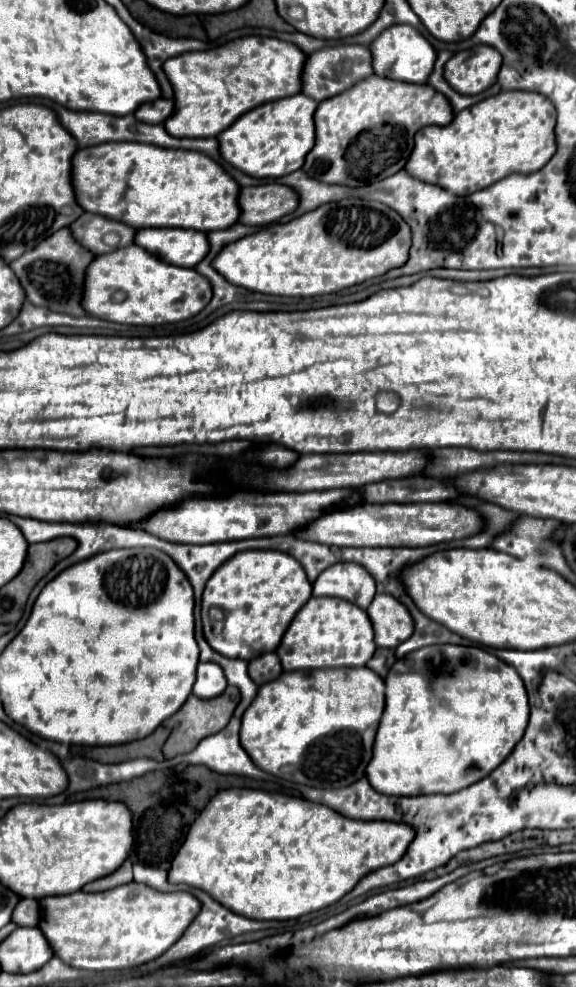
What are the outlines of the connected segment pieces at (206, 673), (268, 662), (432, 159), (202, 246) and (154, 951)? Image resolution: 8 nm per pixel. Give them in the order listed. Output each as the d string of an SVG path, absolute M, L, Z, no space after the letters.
M199 663L197 667L197 681L193 685L193 693L201 699L217 697L225 691L227 679L223 669L217 663Z
M263 653L261 657L255 657L249 661L249 677L257 683L263 685L267 681L273 681L275 677L281 675L281 661L277 653Z
M503 91L499 95L487 97L481 103L463 109L461 113L455 115L453 123L445 127L425 127L415 135L415 149L405 165L405 169L427 183L437 183L443 189L459 195L471 195L475 191L481 191L503 177L511 173L531 173L539 171L557 151L557 141L555 141L555 107L553 103L533 91Z
M139 229L135 243L171 265L197 265L209 253L209 239L193 229Z
M131 881L127 885L119 885L115 889L101 893L75 891L71 895L45 897L41 899L41 909L43 917L39 921L39 929L43 931L51 949L61 961L77 969L115 971L115 969L129 969L143 965L165 953L165 949L169 949L169 945L173 945L173 941L177 941L177 937L181 937L181 933L189 927L193 917L197 917L197 913L201 911L201 903L189 891L161 893L149 885Z

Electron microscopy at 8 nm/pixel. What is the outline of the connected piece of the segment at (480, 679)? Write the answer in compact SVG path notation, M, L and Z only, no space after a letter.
M431 645L431 647L421 647L407 657L399 659L389 675L383 679L385 683L385 705L383 705L383 717L379 723L379 731L375 737L375 747L373 747L373 759L367 765L367 777L369 783L373 785L375 791L385 793L385 795L431 795L431 793L455 793L461 791L483 777L487 777L497 765L501 765L507 755L513 751L515 743L523 737L527 721L529 721L529 701L527 701L527 691L523 685L523 679L517 675L517 671L495 657L493 653L487 653L479 647L465 647L465 645Z

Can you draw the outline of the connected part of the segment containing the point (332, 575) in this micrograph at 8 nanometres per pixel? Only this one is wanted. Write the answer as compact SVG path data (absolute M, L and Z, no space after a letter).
M341 561L337 565L331 565L329 569L325 569L325 573L321 573L321 577L317 577L317 581L313 583L313 595L341 597L359 605L361 609L367 609L375 597L375 581L371 573L365 573L365 569L361 569L361 565Z

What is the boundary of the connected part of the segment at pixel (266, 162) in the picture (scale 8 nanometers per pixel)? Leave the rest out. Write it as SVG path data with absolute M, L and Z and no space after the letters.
M297 93L285 99L263 103L245 115L241 115L229 129L225 129L219 139L219 149L225 161L241 169L251 177L283 177L303 167L305 155L315 145L315 123L313 113L317 101Z

